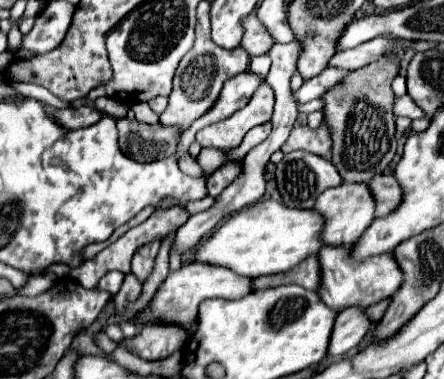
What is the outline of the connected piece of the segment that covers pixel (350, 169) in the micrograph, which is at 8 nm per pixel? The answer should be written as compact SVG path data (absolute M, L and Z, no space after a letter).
M380 57L378 61L364 65L356 71L352 71L340 85L334 85L324 97L324 109L326 125L312 131L310 127L294 127L288 141L281 147L286 154L296 149L328 157L332 149L332 163L336 165L338 173L346 183L364 183L370 181L374 175L384 173L392 157L396 155L396 125L394 125L394 113L392 113L392 81L400 71L400 59L396 57Z

